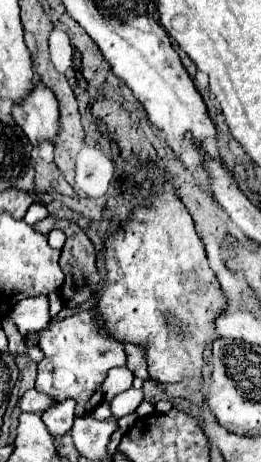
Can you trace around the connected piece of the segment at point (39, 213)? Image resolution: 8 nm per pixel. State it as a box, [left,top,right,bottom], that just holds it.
[24,202,50,226]

